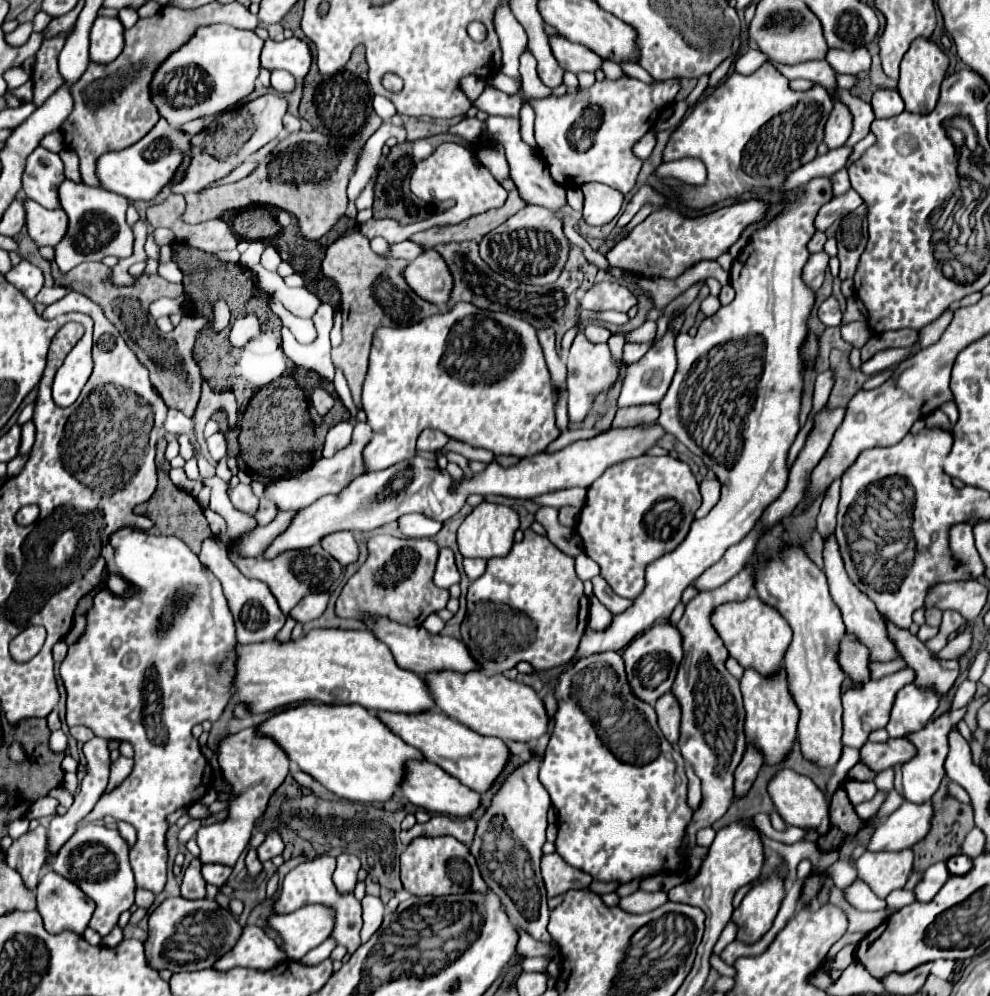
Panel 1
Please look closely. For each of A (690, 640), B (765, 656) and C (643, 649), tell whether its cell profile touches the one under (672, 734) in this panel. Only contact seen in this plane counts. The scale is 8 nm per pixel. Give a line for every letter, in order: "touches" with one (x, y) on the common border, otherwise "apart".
A: touches (681, 715)
B: apart
C: touches (661, 695)

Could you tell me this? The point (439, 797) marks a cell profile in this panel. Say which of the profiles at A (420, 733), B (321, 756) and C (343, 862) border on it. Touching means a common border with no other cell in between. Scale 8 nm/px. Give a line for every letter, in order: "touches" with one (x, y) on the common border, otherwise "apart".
A: touches (453, 776)
B: touches (405, 770)
C: apart

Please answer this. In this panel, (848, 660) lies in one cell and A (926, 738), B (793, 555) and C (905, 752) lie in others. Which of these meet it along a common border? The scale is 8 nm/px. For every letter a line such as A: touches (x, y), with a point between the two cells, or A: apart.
A: apart
B: touches (839, 655)
C: apart

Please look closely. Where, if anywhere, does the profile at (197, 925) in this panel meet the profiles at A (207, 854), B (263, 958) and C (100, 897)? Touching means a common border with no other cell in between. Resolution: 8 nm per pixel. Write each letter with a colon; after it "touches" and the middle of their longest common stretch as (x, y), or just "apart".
A: apart
B: touches (231, 949)
C: apart

